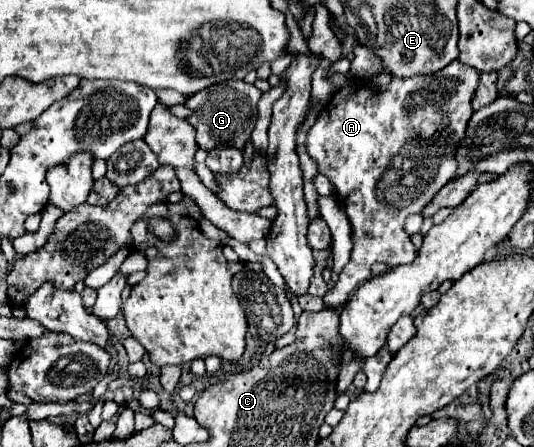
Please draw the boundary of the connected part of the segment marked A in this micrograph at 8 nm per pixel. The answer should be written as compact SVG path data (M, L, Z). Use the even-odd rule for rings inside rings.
M452 61L448 67L434 75L416 75L408 79L392 79L386 93L372 93L370 87L358 85L338 89L330 103L322 109L316 123L306 137L306 151L318 163L318 173L326 175L336 195L342 195L346 215L352 225L352 251L350 261L342 269L336 287L324 295L324 303L334 309L344 305L350 293L372 277L374 263L386 263L388 267L412 263L416 259L416 247L410 235L404 231L404 221L410 215L422 213L434 195L452 179L458 171L454 163L454 151L466 133L466 123L472 115L472 97L478 89L478 71L466 67L460 61ZM444 135L460 135L456 143L448 143Z

